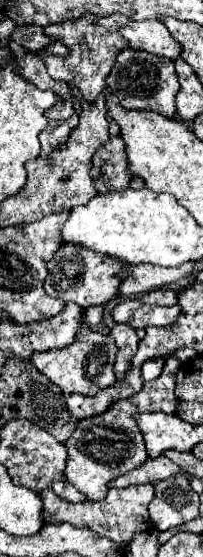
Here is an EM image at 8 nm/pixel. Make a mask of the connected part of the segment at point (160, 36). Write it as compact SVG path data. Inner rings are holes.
M158 20L146 22L130 22L128 26L120 28L120 34L130 42L130 48L144 50L148 54L164 56L176 60L182 52L182 46L170 36L168 28Z

